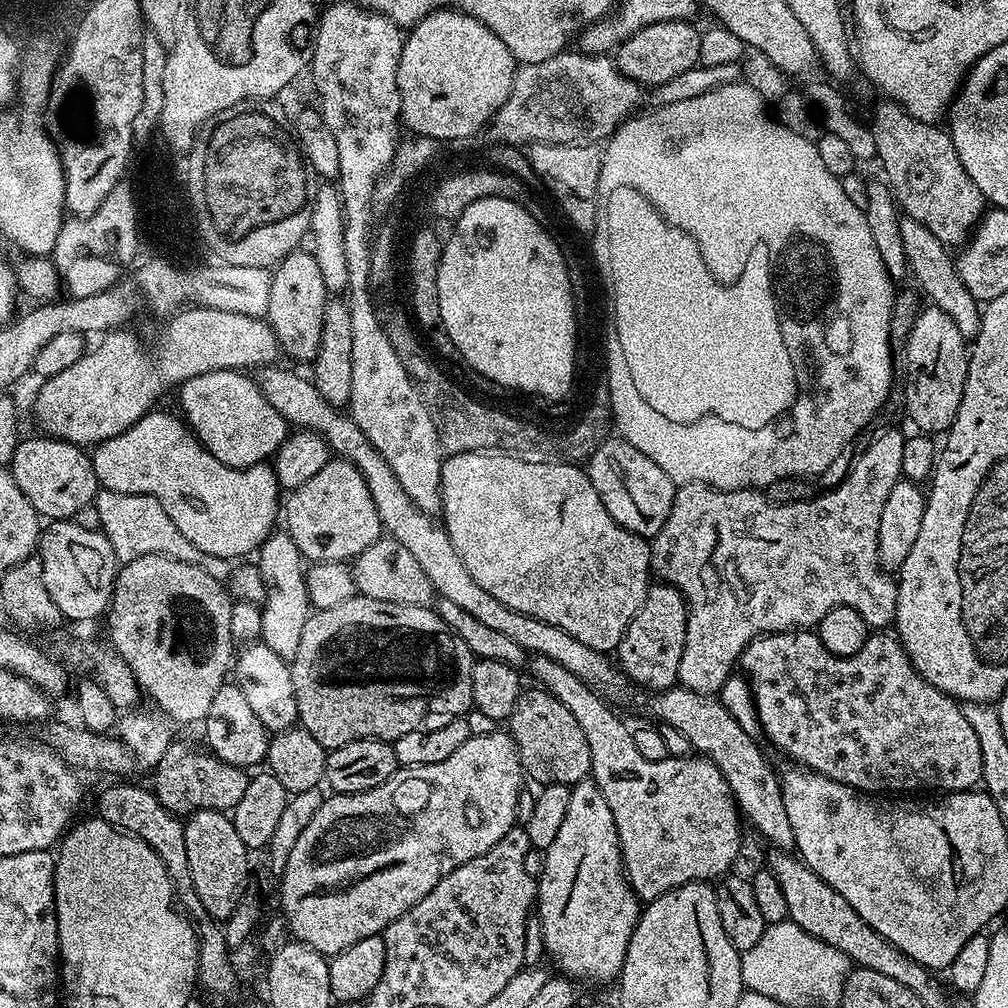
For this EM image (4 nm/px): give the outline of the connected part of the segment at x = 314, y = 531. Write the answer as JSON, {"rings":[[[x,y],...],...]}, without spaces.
{"rings":[[[329,459],[328,464],[322,466],[322,470],[318,470],[318,474],[314,474],[314,478],[310,478],[308,482],[302,482],[302,486],[291,489],[289,496],[292,497],[289,500],[287,497],[286,500],[286,508],[288,504],[286,531],[294,538],[305,561],[343,560],[348,562],[358,554],[362,554],[362,550],[366,550],[366,546],[381,539],[382,529],[378,510],[374,506],[374,498],[370,498],[370,490],[366,486],[362,474],[349,460]]]}

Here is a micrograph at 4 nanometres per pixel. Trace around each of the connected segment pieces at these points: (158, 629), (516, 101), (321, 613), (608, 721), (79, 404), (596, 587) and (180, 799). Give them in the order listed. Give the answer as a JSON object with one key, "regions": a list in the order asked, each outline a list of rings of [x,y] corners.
{"regions":[[[[150,554],[149,556],[127,561],[127,563],[117,571],[116,578],[112,581],[112,603],[109,604],[106,613],[109,636],[107,639],[110,641],[110,647],[128,663],[136,679],[136,685],[140,687],[141,693],[143,693],[145,697],[156,696],[157,706],[160,707],[170,719],[177,720],[180,724],[192,724],[195,720],[196,723],[203,721],[210,710],[210,702],[214,702],[214,694],[218,694],[218,690],[226,683],[227,676],[224,675],[226,675],[227,672],[229,675],[230,665],[234,660],[234,641],[230,634],[230,610],[232,609],[233,603],[233,597],[221,580],[218,578],[210,578],[210,574],[206,574],[206,570],[202,570],[190,562],[182,562],[181,560],[170,558],[169,556]]],[[[565,50],[554,58],[546,58],[546,62],[517,67],[510,94],[490,121],[491,139],[517,146],[604,142],[639,109],[636,107],[640,104],[640,92],[642,85],[626,78],[611,55],[590,56],[579,50]]],[[[359,594],[354,595],[338,606],[313,611],[306,622],[306,630],[302,630],[302,642],[298,646],[298,654],[290,661],[294,698],[298,702],[299,727],[305,728],[311,736],[318,738],[318,742],[325,750],[331,750],[346,746],[355,740],[395,742],[398,738],[402,738],[402,734],[410,734],[414,730],[424,728],[425,725],[437,718],[463,717],[464,713],[472,708],[470,674],[472,673],[473,663],[474,657],[471,650],[466,646],[466,642],[462,642],[462,638],[455,636],[451,628],[446,626],[446,622],[442,622],[442,618],[431,607],[422,604],[382,602]]],[[[533,655],[527,661],[526,668],[532,671],[532,676],[536,679],[533,681],[539,682],[544,691],[558,698],[558,702],[562,702],[562,706],[566,706],[566,710],[574,714],[582,735],[586,737],[592,763],[590,776],[598,790],[602,790],[602,798],[606,798],[610,814],[614,814],[614,826],[620,839],[620,856],[624,860],[624,874],[636,897],[642,902],[657,900],[662,893],[683,884],[712,882],[723,877],[740,852],[742,817],[730,786],[718,766],[699,754],[682,757],[668,755],[658,762],[642,758],[642,754],[638,754],[638,749],[634,746],[632,728],[624,725],[612,713],[613,705],[605,697],[593,692],[587,684],[570,674],[566,666],[558,666],[558,662],[545,656]]],[[[188,306],[169,320],[172,321],[156,348],[144,348],[132,332],[113,330],[93,352],[85,351],[74,366],[47,377],[32,408],[40,423],[39,431],[57,440],[95,446],[130,430],[134,422],[159,405],[156,403],[167,388],[175,389],[198,374],[210,374],[214,370],[259,370],[275,365],[276,356],[281,355],[272,327],[267,319],[258,316]]],[[[490,452],[448,456],[440,466],[442,526],[454,542],[458,558],[470,570],[470,578],[486,594],[494,594],[502,606],[550,622],[550,626],[566,630],[570,638],[578,638],[590,650],[615,653],[624,627],[642,606],[650,587],[649,541],[610,518],[610,510],[602,506],[602,498],[598,498],[598,490],[594,490],[583,467],[530,459],[534,458]]],[[[173,742],[168,745],[166,754],[162,754],[151,773],[153,776],[150,787],[156,793],[158,802],[162,802],[166,810],[181,818],[201,810],[231,813],[238,806],[242,794],[246,794],[249,773],[243,768],[222,762],[207,751],[204,752],[199,752],[188,744]]]]}

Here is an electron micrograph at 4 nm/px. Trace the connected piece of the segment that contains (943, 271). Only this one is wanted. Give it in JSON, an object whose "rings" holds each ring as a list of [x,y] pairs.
{"rings":[[[904,214],[900,218],[900,233],[902,234],[902,246],[908,259],[908,271],[911,279],[916,279],[915,287],[919,289],[925,297],[929,296],[931,307],[942,310],[958,326],[958,330],[965,338],[975,337],[977,330],[980,328],[980,318],[982,308],[978,301],[972,297],[970,290],[962,282],[962,278],[956,270],[955,259],[950,255],[949,249],[922,222],[918,222],[912,216]]]}

